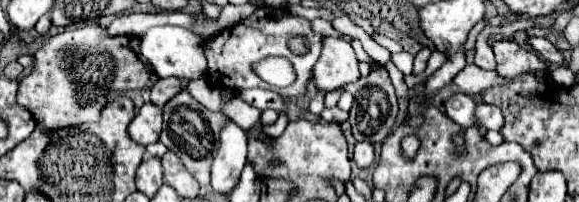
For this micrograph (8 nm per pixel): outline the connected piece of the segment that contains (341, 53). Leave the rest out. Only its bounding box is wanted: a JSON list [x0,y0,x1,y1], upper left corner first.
[309,37,360,115]

